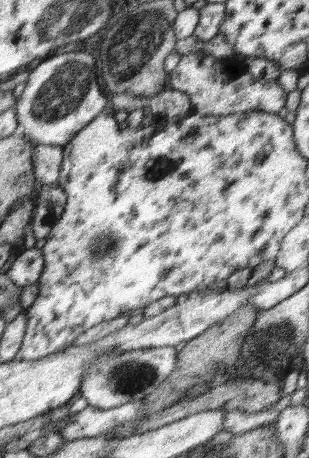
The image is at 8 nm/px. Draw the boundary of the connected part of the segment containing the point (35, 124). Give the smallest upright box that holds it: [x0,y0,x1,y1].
[17,48,108,147]

